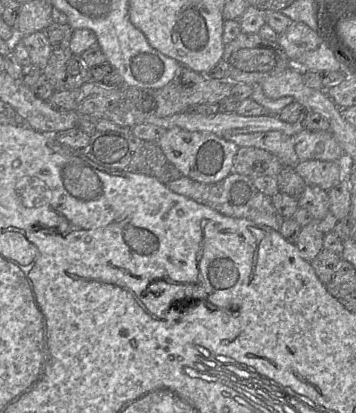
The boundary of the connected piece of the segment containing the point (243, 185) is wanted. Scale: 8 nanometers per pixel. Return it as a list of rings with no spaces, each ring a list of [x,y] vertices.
[[[235,172],[217,183],[201,183],[181,176],[165,185],[173,192],[184,195],[194,201],[209,206],[217,212],[236,218],[245,218],[257,224],[279,231],[285,218],[272,205],[271,197],[260,192],[252,182],[253,178]]]

